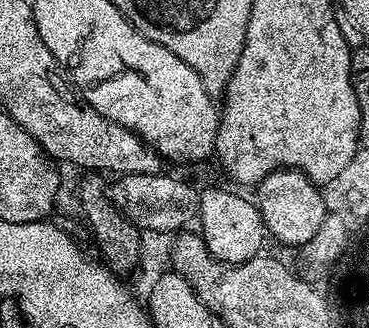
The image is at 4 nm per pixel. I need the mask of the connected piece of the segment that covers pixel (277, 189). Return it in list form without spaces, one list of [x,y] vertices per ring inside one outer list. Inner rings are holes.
[[[276,169],[267,174],[255,187],[255,193],[255,204],[261,213],[266,234],[285,245],[304,247],[314,239],[327,214],[324,195],[317,182],[298,169]]]

